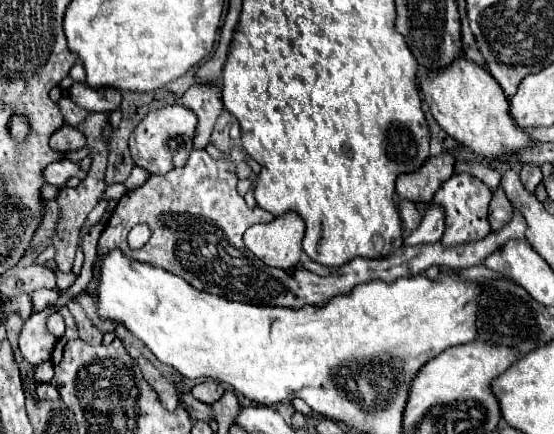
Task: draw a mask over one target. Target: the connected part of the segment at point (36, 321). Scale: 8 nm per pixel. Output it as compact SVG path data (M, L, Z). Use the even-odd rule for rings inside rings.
M49 307L41 313L35 313L23 325L23 331L19 337L19 351L21 351L21 357L33 367L51 359L53 347L57 343L57 339L45 329L45 319L53 311L55 311L55 307Z

